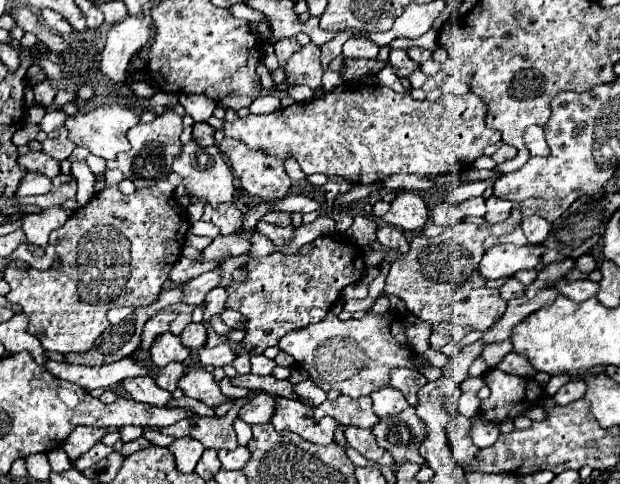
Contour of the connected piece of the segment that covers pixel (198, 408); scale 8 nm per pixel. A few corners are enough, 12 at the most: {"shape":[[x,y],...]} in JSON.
{"shape":[[186,396],[172,399],[169,407],[186,407],[198,416],[215,416],[214,407]]}

